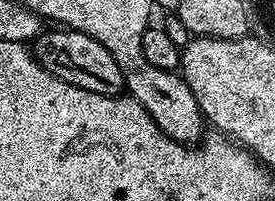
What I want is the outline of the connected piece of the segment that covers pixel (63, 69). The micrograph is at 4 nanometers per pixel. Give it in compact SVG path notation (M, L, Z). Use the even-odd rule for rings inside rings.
M51 28L39 35L33 43L35 59L53 76L65 80L65 84L73 84L77 88L85 88L85 92L97 92L119 96L124 93L125 83L123 69L117 60L93 36L85 36L85 32L66 28Z

